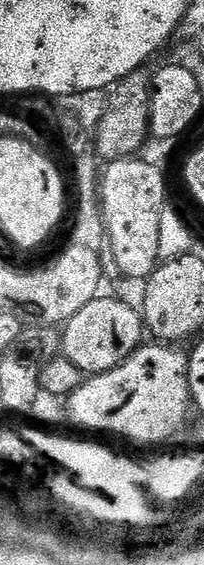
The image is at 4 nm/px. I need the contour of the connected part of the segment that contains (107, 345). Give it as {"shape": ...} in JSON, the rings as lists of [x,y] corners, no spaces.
{"shape":[[[99,296],[80,308],[80,312],[76,312],[76,316],[65,323],[60,334],[61,353],[86,376],[103,374],[106,370],[116,368],[143,342],[144,319],[141,313],[135,307],[133,310],[126,302],[117,302],[116,299],[105,296]]]}

